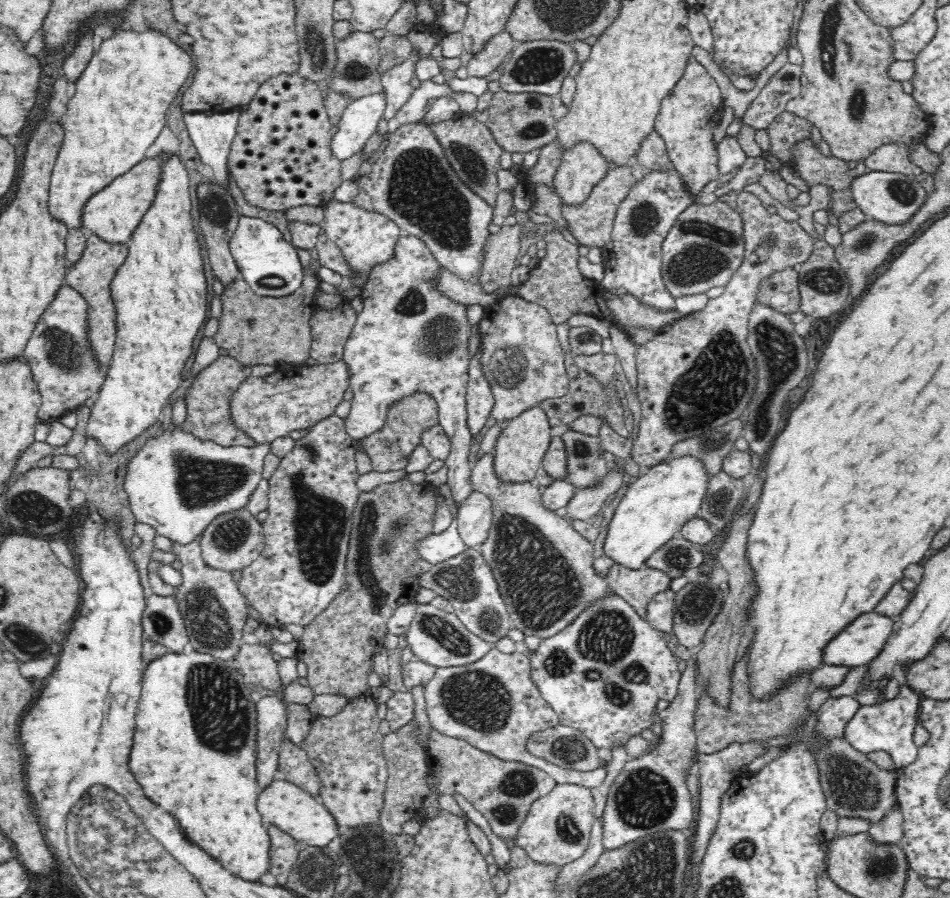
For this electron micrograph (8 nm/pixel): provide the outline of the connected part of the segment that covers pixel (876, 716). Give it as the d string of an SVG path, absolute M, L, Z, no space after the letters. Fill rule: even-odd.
M907 685L900 686L894 700L886 700L872 706L860 705L846 722L844 736L850 744L866 754L885 750L890 753L898 770L912 764L917 757L917 747L913 741L915 727L919 724L917 716L922 698Z

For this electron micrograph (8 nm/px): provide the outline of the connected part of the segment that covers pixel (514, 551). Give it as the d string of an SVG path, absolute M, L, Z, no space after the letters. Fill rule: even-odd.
M495 451L486 452L482 458L473 463L471 481L475 491L488 495L492 501L492 526L486 542L481 546L481 555L496 579L513 628L522 630L524 636L536 636L540 640L552 638L570 626L594 602L607 598L610 594L615 594L625 600L647 621L648 604L652 602L652 598L655 598L656 594L670 590L672 578L661 570L652 568L632 569L620 563L615 563L607 571L597 571L592 542L582 537L570 523L572 520L591 521L598 510L613 496L613 493L622 486L622 472L615 472L612 467L599 486L575 489L573 497L568 501L565 508L560 513L552 513L544 508L541 494L536 485L531 481L504 481L496 475L494 466Z

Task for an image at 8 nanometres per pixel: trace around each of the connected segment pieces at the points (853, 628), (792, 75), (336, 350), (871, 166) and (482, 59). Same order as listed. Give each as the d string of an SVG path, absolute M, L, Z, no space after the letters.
M873 610L856 615L821 648L823 665L854 668L872 663L886 646L893 629L894 622L890 617L876 614Z
M786 63L769 79L744 113L742 122L754 125L756 130L767 126L782 112L790 100L799 97L802 92L800 76L802 65Z
M350 303L330 311L316 309L311 315L312 346L305 366L336 362L344 356L345 344L357 318Z
M900 144L879 146L864 159L864 166L870 172L892 172L914 176L921 174L921 170L908 158L907 148Z
M508 31L500 32L488 40L484 50L474 54L467 63L469 77L484 78L502 67L506 57L519 42Z

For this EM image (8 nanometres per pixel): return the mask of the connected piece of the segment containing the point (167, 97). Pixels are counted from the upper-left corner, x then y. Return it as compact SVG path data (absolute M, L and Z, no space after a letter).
M146 28L146 32L122 30L110 40L106 38L100 52L90 60L90 66L74 85L74 98L69 100L64 114L64 142L52 173L48 198L48 212L52 219L69 230L82 230L87 202L146 158L146 150L154 144L154 140L166 126L164 118L172 100L190 78L190 56L184 54L176 44L172 44L160 30L158 32L152 28Z

